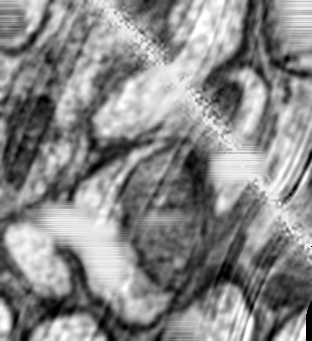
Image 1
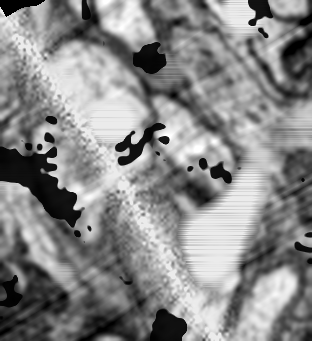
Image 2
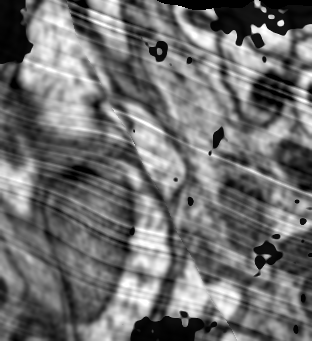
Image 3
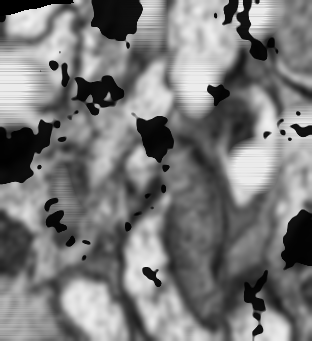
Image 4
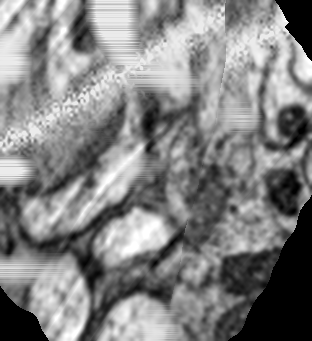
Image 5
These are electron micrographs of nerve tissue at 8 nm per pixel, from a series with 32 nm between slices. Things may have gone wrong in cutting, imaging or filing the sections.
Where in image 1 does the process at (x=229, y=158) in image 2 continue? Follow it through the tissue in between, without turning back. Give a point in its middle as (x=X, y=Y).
(x=143, y=103)

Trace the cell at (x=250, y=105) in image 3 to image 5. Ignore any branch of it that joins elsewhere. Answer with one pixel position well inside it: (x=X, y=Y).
(x=287, y=108)

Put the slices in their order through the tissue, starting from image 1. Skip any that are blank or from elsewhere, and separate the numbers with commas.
1, 5, 4, 3, 2

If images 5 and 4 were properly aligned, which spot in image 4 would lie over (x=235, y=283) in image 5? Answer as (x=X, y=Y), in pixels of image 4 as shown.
(x=10, y=260)

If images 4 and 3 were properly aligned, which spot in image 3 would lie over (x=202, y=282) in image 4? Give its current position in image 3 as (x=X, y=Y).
(x=97, y=270)

